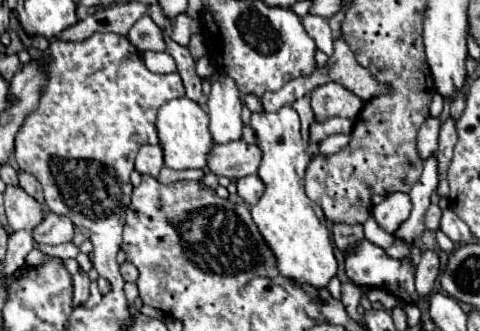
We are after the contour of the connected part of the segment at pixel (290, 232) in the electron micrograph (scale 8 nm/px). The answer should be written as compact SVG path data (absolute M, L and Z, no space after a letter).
M282 107L274 113L252 113L250 125L256 131L256 143L264 157L258 177L264 181L266 191L256 205L250 207L252 219L258 225L264 241L268 243L278 271L292 283L308 283L312 287L326 287L336 275L336 257L326 217L304 193L304 171L310 161L306 145L300 137L300 119L292 107Z

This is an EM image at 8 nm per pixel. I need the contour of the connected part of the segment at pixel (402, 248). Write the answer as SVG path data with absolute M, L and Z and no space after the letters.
M396 239L396 241L393 242L393 244L387 248L385 251L390 255L391 257L394 257L395 259L403 259L404 257L409 257L410 250L403 241L400 241Z

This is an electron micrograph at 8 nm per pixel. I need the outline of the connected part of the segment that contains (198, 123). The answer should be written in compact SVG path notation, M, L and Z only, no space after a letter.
M182 97L168 101L158 111L158 137L164 149L164 165L170 169L204 169L208 163L208 153L214 147L212 135L208 131L208 113L192 99Z

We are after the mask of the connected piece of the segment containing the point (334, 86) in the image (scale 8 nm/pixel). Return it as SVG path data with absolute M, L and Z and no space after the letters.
M336 81L316 87L310 95L310 101L312 101L312 111L320 121L326 117L356 119L364 105L364 101L358 95L354 95L350 89L342 87Z

